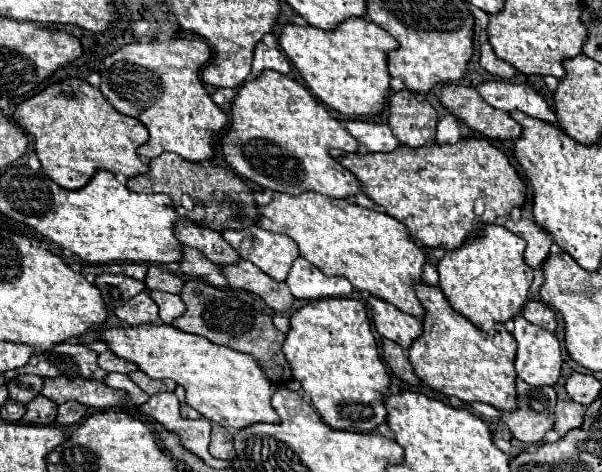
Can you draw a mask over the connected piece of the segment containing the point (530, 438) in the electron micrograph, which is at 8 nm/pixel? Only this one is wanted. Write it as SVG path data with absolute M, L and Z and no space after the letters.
M516 380L518 410L502 412L502 420L508 424L514 438L526 444L540 442L544 434L554 426L556 392L552 386L528 386L524 380Z

